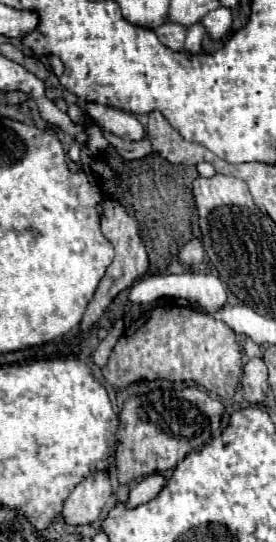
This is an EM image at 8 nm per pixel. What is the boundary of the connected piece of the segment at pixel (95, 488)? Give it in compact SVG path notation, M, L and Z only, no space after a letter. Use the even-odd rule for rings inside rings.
M93 472L85 476L69 494L63 506L63 516L67 524L81 526L91 524L101 518L101 510L113 494L113 484L107 472Z

